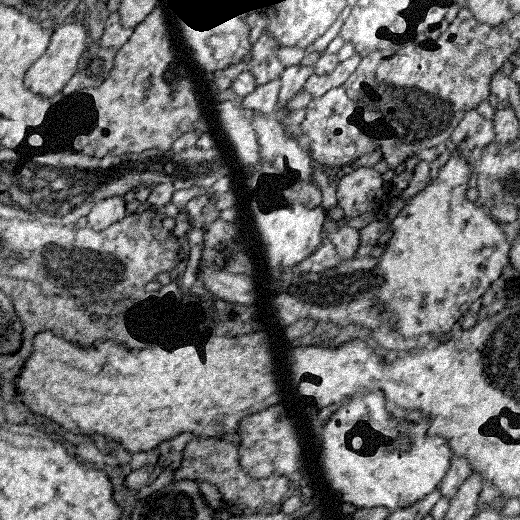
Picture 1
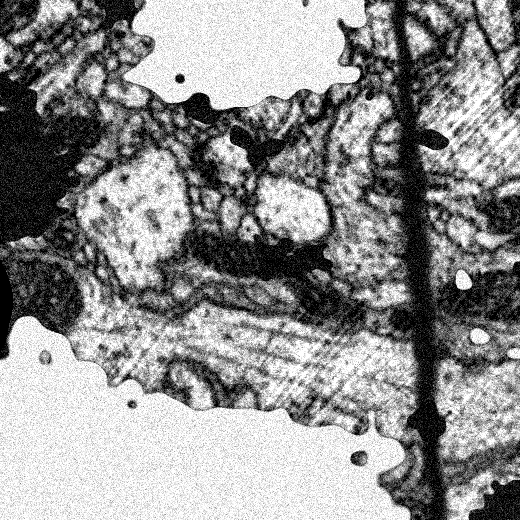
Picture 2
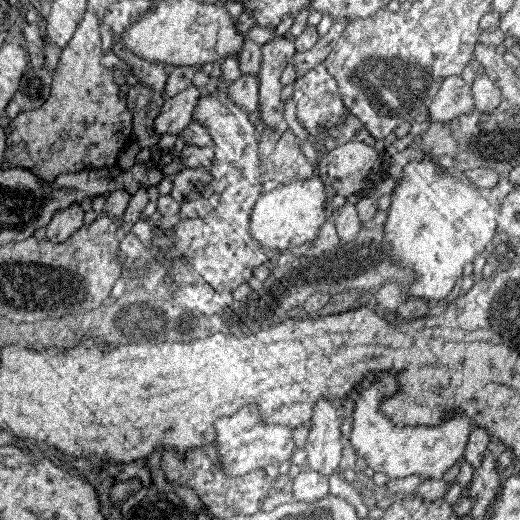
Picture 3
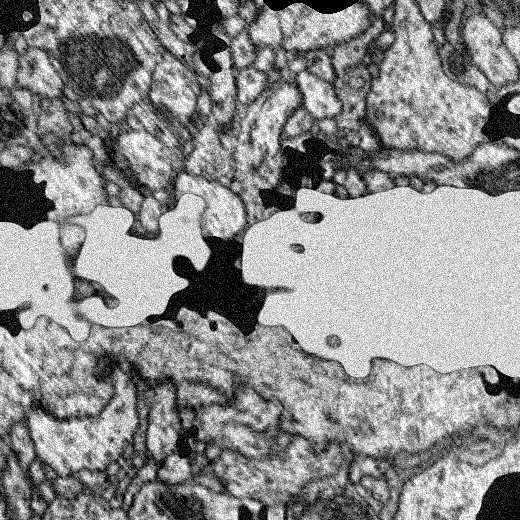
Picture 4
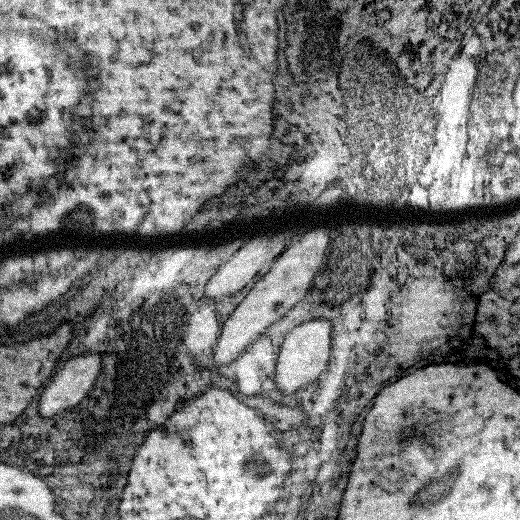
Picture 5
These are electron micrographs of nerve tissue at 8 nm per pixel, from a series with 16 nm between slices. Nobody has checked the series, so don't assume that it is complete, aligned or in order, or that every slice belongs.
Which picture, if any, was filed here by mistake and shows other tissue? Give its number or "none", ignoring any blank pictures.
5

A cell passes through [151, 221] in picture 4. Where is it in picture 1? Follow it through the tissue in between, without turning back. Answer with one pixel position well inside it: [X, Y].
[343, 236]

